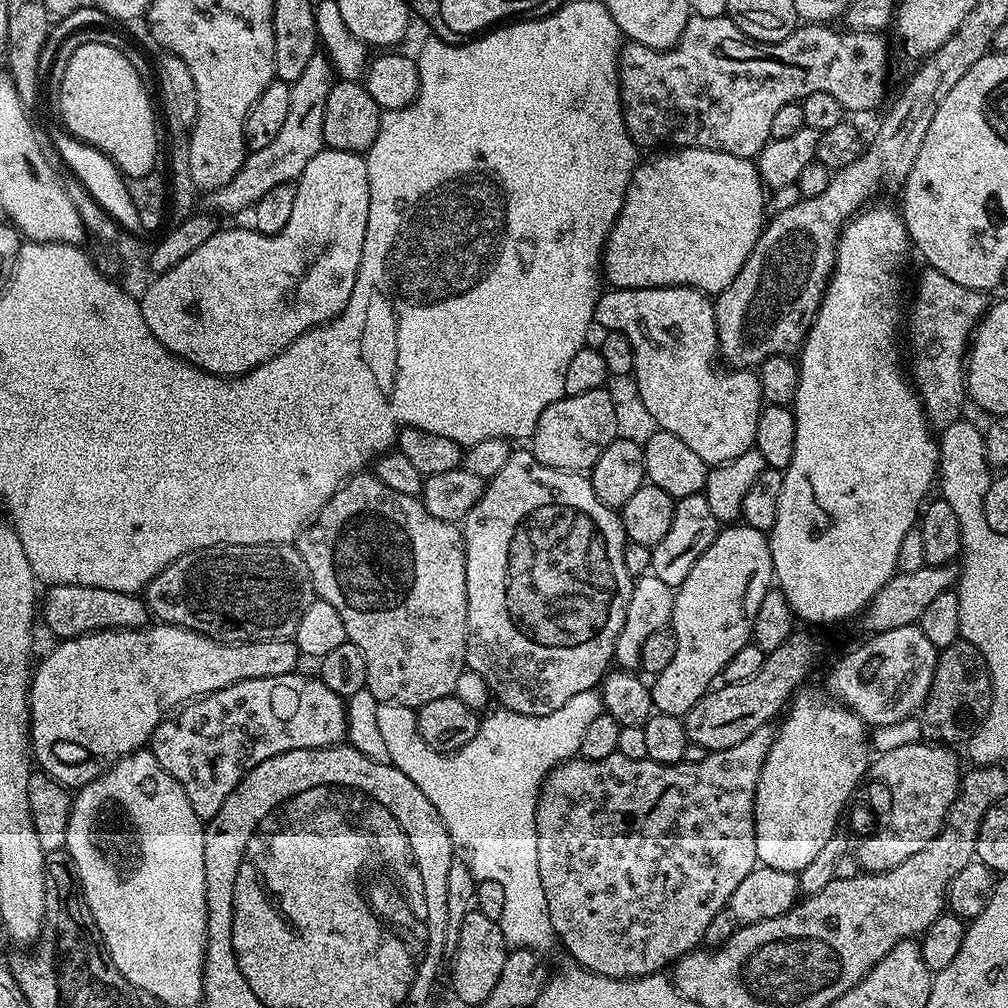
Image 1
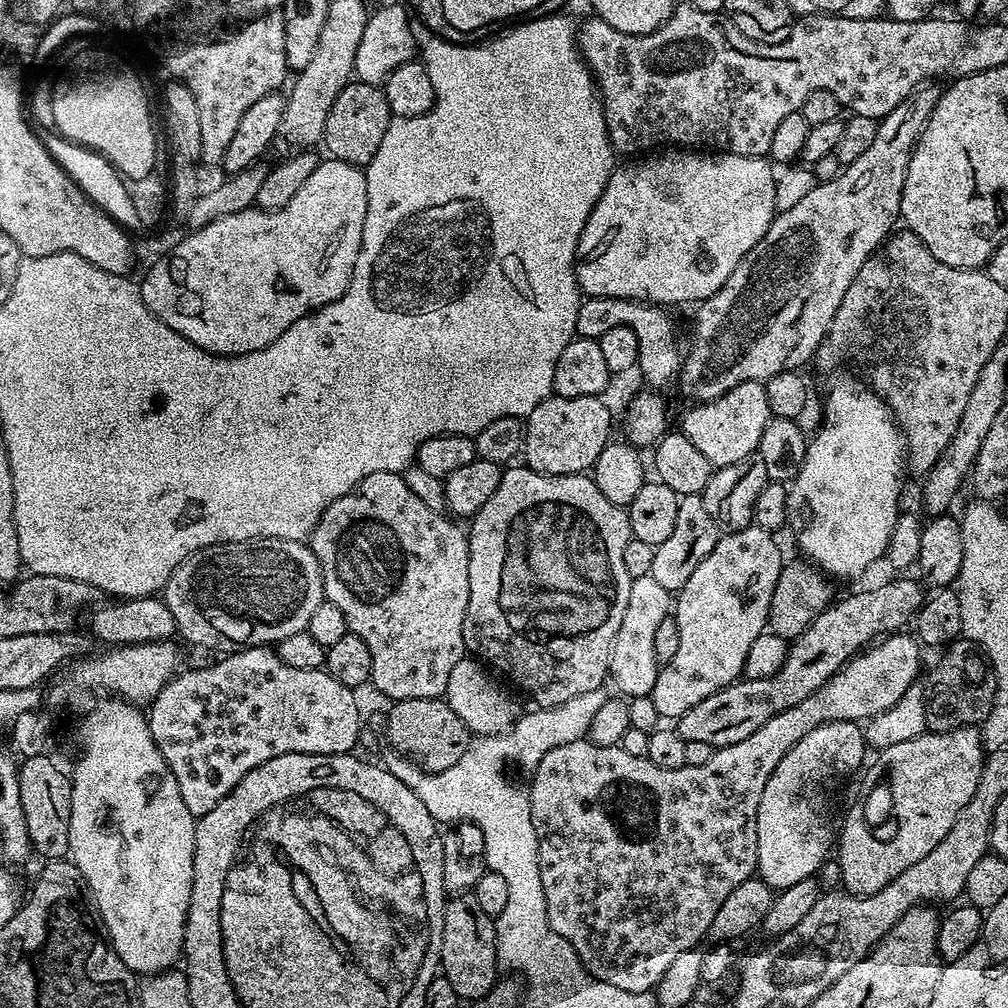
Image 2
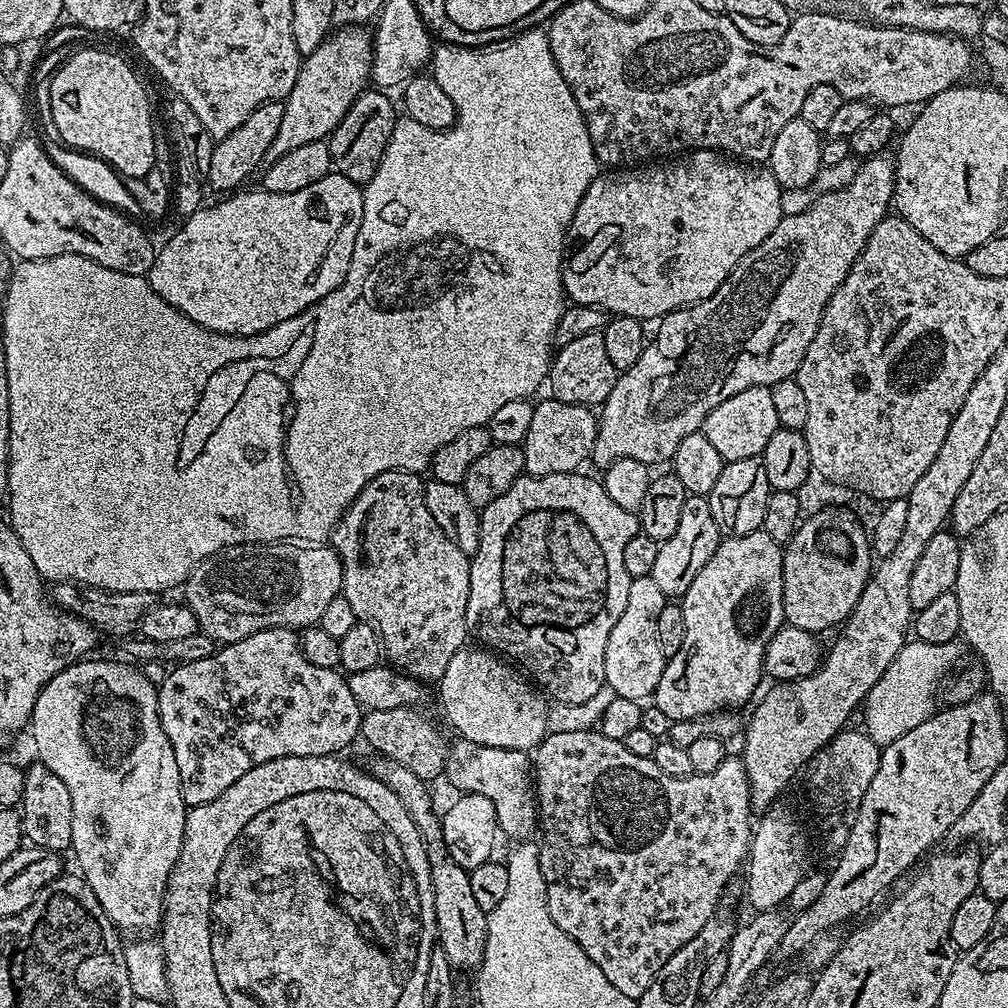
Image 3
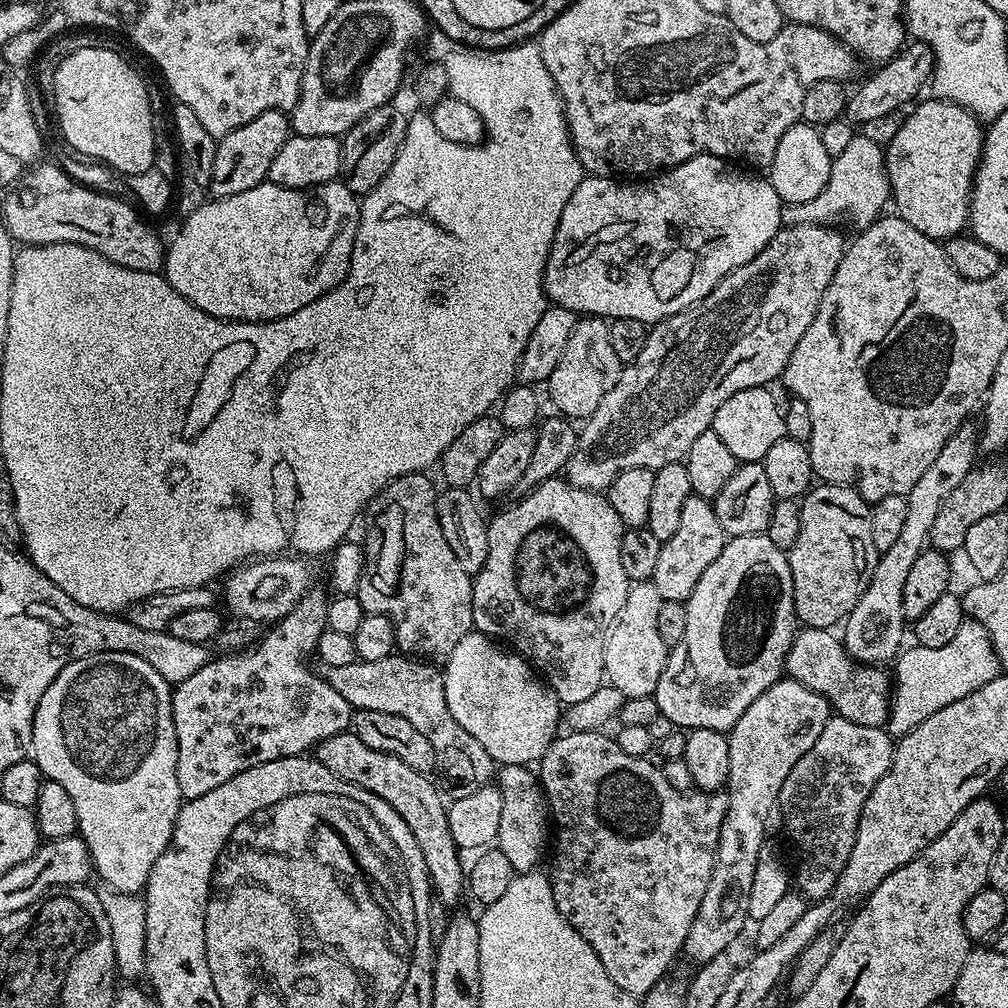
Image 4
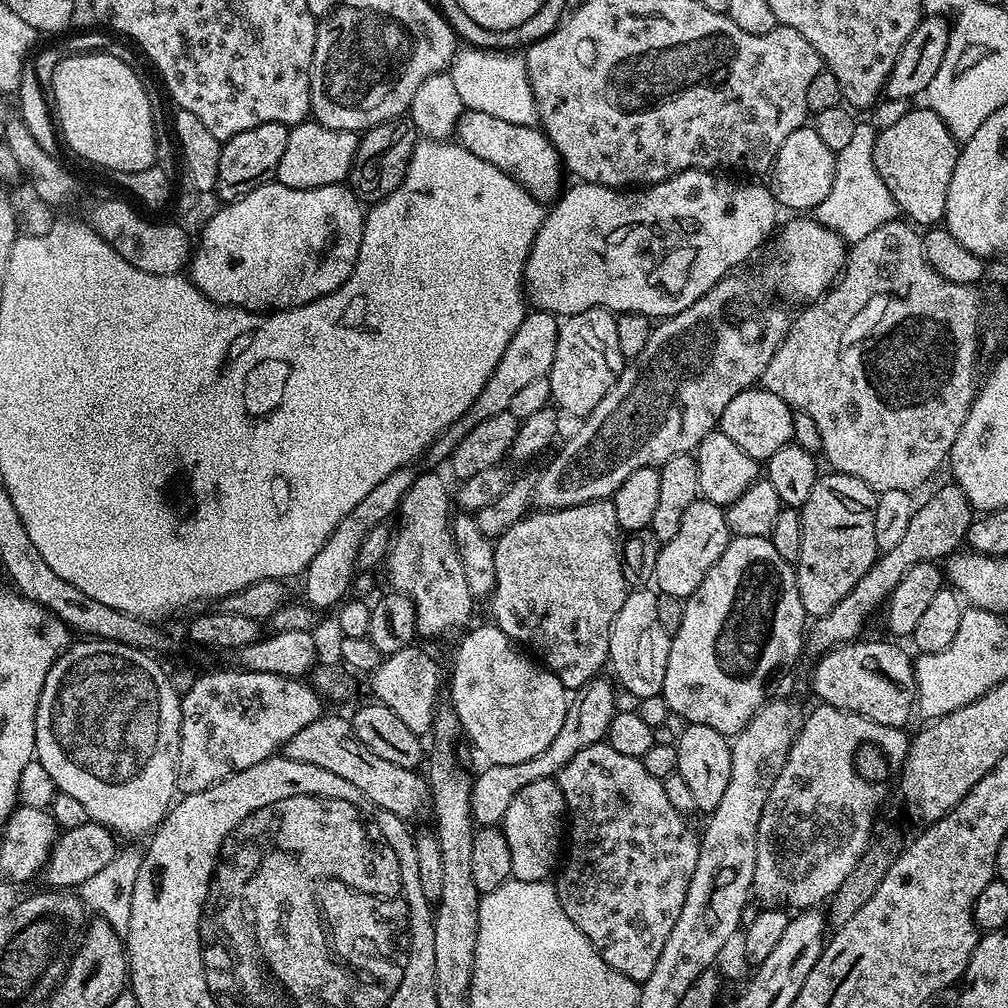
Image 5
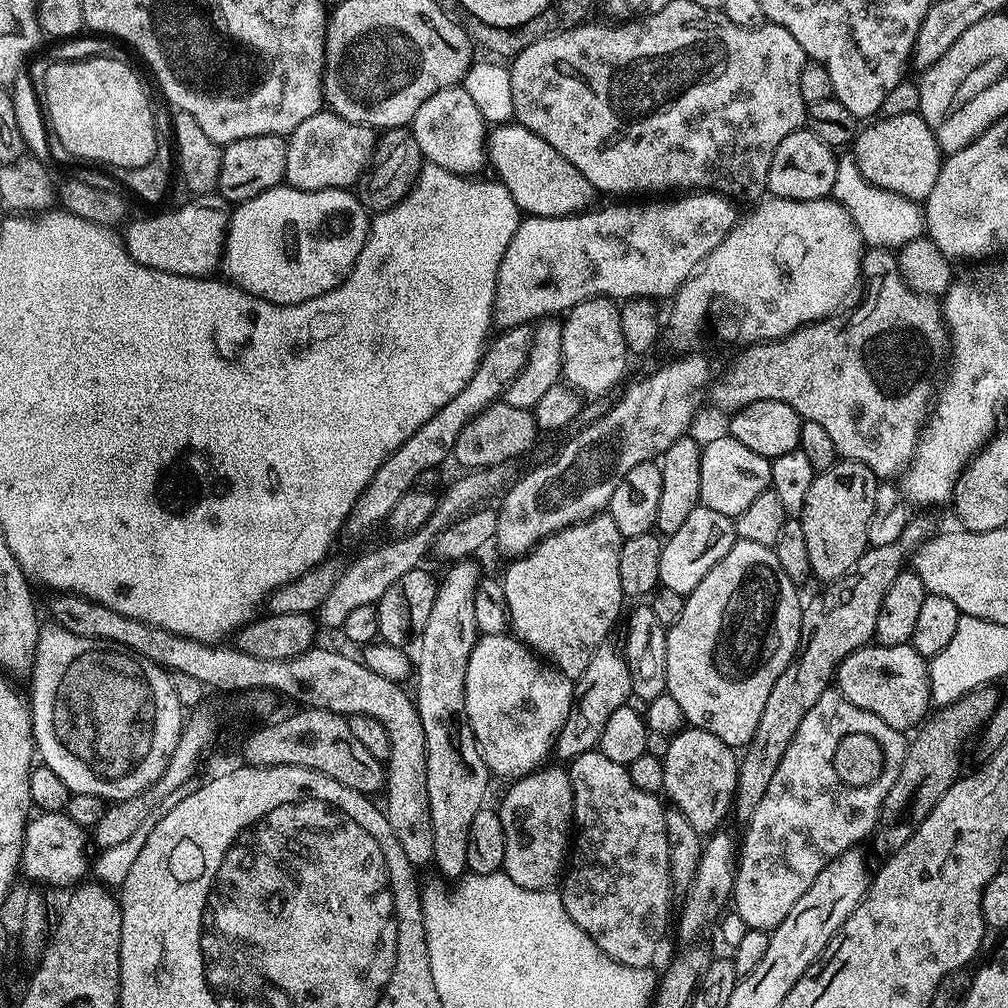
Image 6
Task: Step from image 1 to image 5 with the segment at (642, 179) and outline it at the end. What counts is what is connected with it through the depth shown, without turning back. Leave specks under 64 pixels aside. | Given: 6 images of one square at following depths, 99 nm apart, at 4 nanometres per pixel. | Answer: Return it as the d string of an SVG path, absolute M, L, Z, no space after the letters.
M691 168L682 174L672 176L657 184L637 187L635 190L621 190L607 188L601 184L573 183L573 188L565 187L562 195L547 209L542 226L532 243L530 254L524 263L524 294L527 303L533 309L549 312L554 317L563 318L570 314L582 314L582 310L591 308L606 308L613 314L633 312L649 318L667 318L676 316L682 310L694 306L698 298L709 292L719 280L723 280L739 264L744 264L764 244L764 239L777 227L776 212L778 205L771 187L760 185L760 182L744 182L739 184L739 179L729 178L724 174L703 172L700 168Z

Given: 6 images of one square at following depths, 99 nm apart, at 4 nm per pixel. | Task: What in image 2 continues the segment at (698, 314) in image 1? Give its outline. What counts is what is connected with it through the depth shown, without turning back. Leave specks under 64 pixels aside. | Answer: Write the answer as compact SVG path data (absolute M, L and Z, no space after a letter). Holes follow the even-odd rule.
M589 296L581 299L576 323L576 336L580 338L599 338L609 324L625 324L638 334L640 363L638 372L644 375L645 385L656 390L664 390L668 383L675 381L680 374L682 363L682 344L676 341L676 324L667 307L659 304L644 304L640 300L619 300ZM759 380L742 382L726 394L713 400L693 403L693 408L681 418L679 431L683 432L700 453L716 468L742 462L742 458L753 455L762 442L762 430L766 430L773 414L770 402L766 402L766 390Z

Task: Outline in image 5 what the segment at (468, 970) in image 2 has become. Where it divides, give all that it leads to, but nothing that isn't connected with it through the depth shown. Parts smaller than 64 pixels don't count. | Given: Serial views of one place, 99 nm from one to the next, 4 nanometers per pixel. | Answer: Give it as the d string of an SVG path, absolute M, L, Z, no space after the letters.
M322 714L314 722L310 722L310 726L298 730L298 734L294 734L294 738L290 738L290 742L284 744L282 755L294 762L310 762L310 766L322 766L322 770L331 770L334 774L338 774L338 778L346 778L346 782L350 782L355 788L362 790L362 794L368 799L368 803L373 809L376 807L381 813L394 814L399 820L411 821L411 816L416 816L423 808L425 811L429 807L430 789L427 779L419 771L394 766L394 762L386 762L382 758L378 758L378 754L374 754L374 750L362 746L362 742L358 742L358 738L354 734L351 719L344 717L343 720L340 716Z

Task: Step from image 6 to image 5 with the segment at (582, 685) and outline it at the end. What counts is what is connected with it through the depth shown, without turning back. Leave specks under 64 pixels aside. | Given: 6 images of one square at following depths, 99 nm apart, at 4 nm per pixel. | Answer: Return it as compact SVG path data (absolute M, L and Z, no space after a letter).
M597 678L586 682L581 688L575 689L568 706L568 717L562 722L562 730L558 730L554 742L538 754L538 758L530 758L526 762L517 764L488 764L484 766L472 780L472 793L470 794L470 810L473 821L480 826L496 826L508 815L510 802L514 802L514 794L522 790L522 786L530 786L535 780L551 780L578 754L578 750L586 750L586 746L601 743L607 737L608 727L616 717L616 694L611 679Z

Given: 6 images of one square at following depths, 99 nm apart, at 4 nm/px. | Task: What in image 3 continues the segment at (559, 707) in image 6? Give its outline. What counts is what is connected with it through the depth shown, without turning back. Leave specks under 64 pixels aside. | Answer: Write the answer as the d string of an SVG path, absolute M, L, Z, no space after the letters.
M471 646L460 648L458 654L450 658L450 666L446 666L446 674L442 674L438 682L440 704L444 707L449 722L460 731L459 735L463 739L475 744L498 746L502 750L522 750L523 752L535 750L550 731L548 726L549 701L511 663L505 662L491 651L476 648L471 648Z

